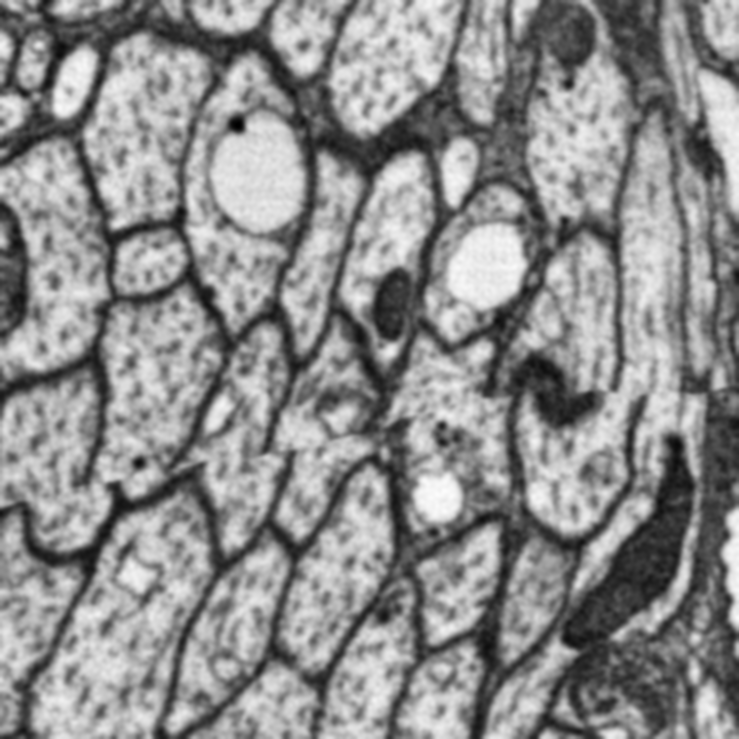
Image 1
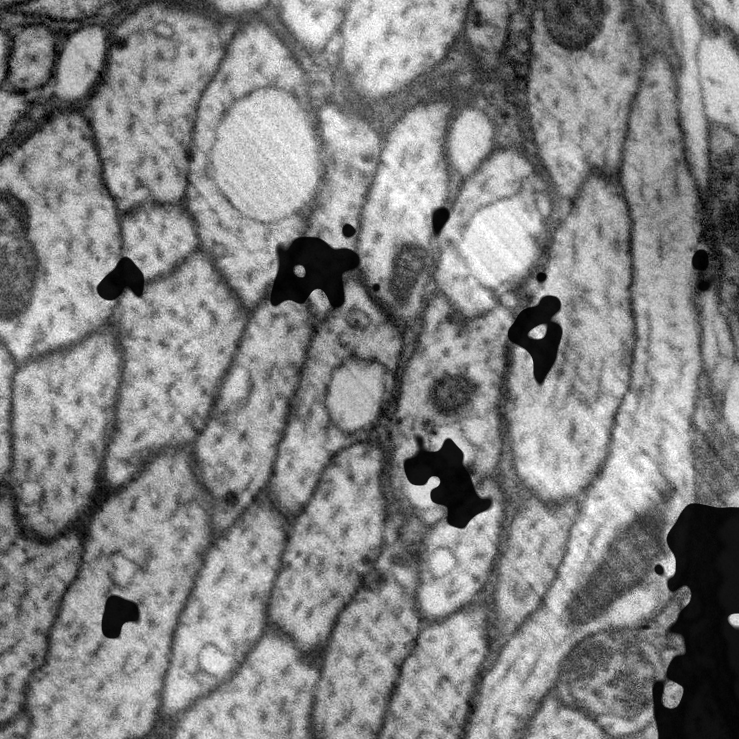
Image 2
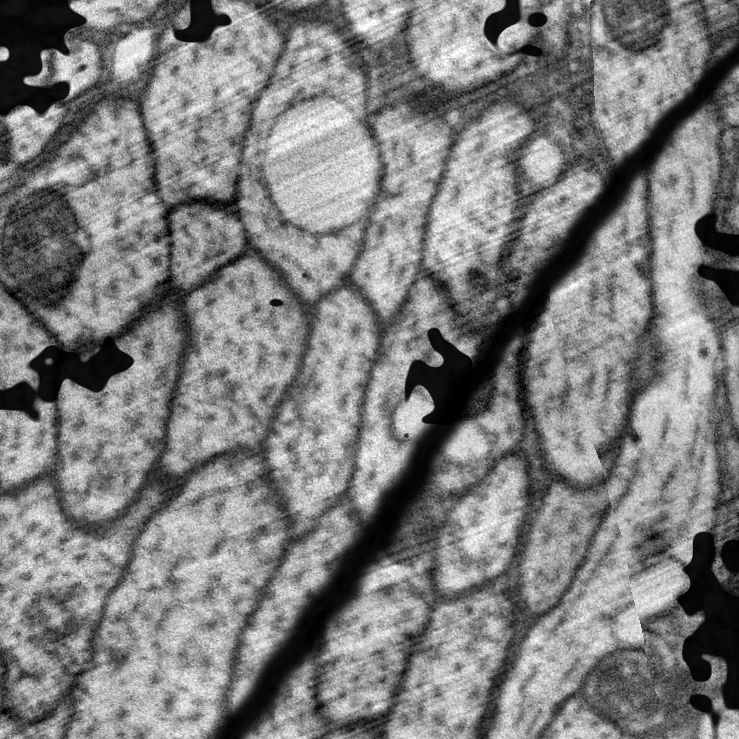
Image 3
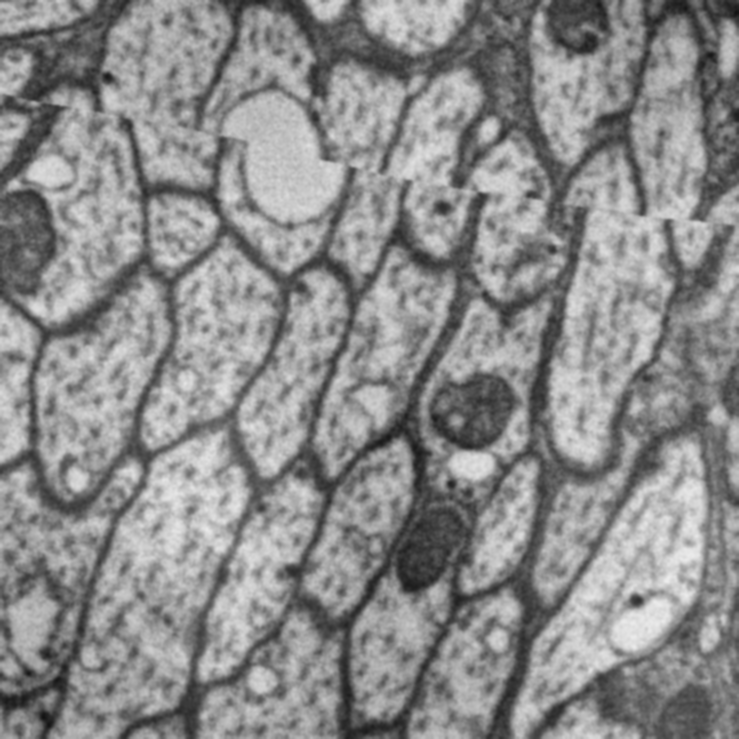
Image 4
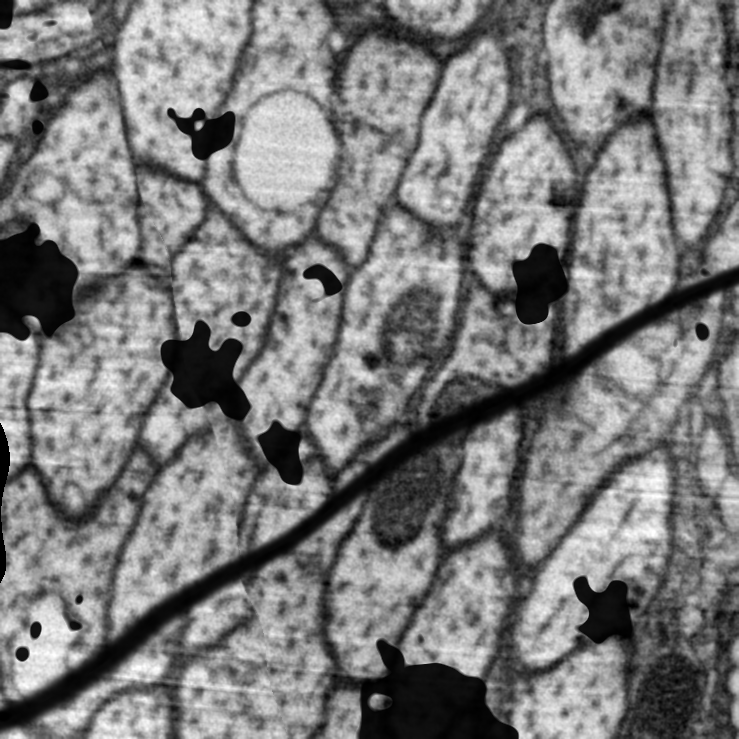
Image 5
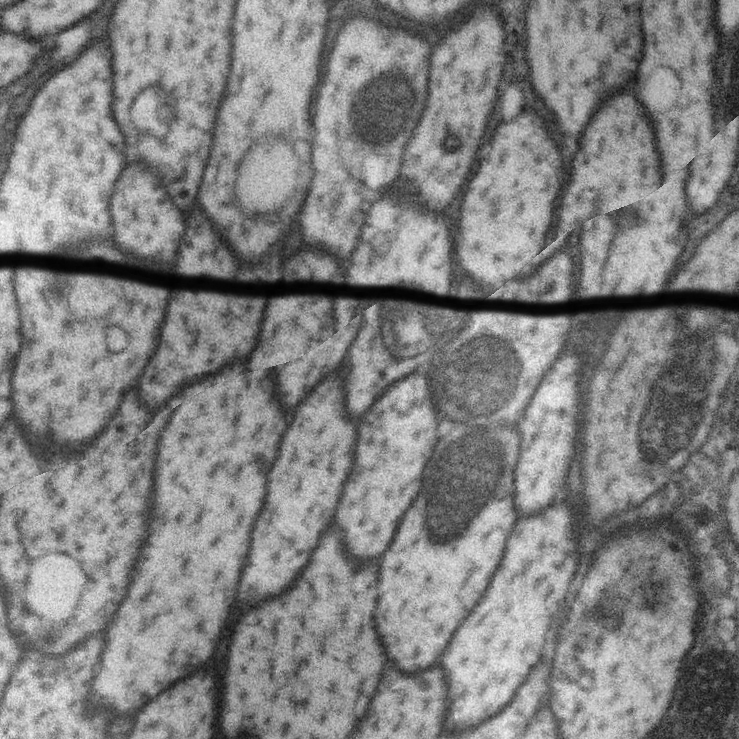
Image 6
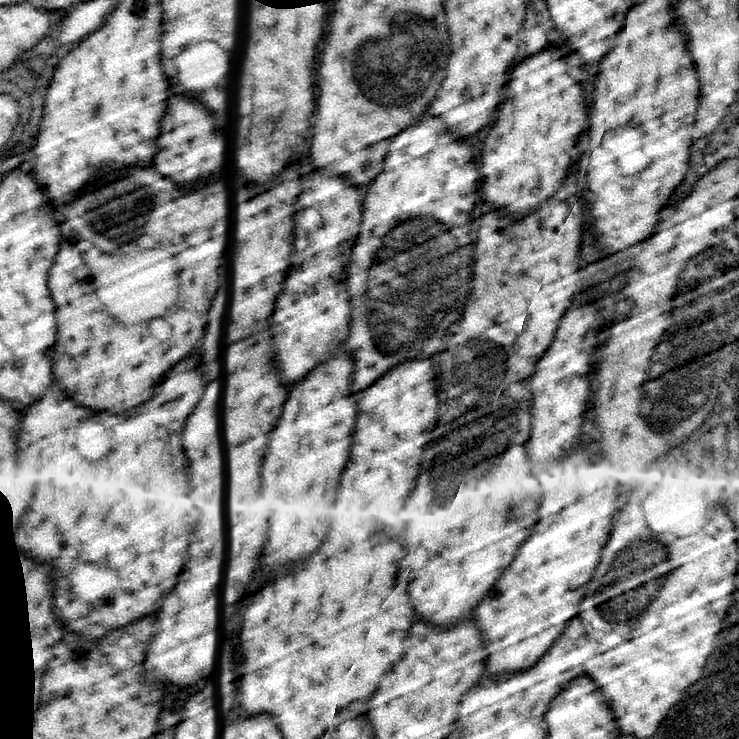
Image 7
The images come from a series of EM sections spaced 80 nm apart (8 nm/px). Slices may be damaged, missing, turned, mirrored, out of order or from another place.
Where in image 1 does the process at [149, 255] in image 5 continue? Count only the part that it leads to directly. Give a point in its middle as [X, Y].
[146, 263]

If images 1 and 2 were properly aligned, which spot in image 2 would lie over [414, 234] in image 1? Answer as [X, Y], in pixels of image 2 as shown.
[421, 218]

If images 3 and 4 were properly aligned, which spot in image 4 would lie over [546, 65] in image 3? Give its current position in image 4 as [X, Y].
[483, 52]

